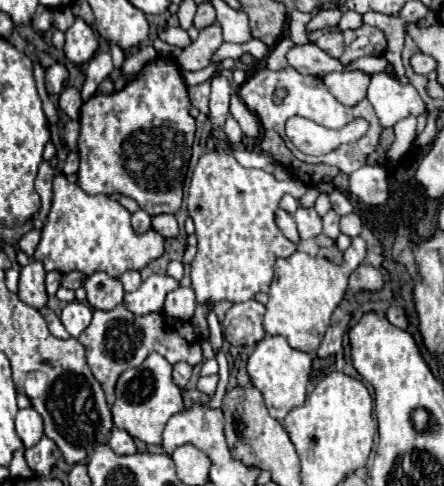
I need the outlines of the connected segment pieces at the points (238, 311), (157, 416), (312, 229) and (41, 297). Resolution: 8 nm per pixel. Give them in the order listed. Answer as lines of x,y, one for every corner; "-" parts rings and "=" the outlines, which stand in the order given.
256,300
234,304
222,322
224,326
224,338
232,346
254,346
264,338
264,304
=
150,354
142,366
134,370
126,370
116,384
116,402
112,404
112,418
114,424
126,430
130,436
146,442
146,444
160,444
162,430
172,414
180,412
182,404
182,390
172,382
172,366
160,354
=
298,206
298,210
294,212
294,220
298,224
298,232
300,232
302,240
314,238
322,232
322,218
318,216
314,206
310,206
310,208
=
32,260
30,264
22,266
20,270
20,286
18,286
18,296
22,302
34,306
36,310
46,306
46,288
44,288
44,276
46,270
42,262

